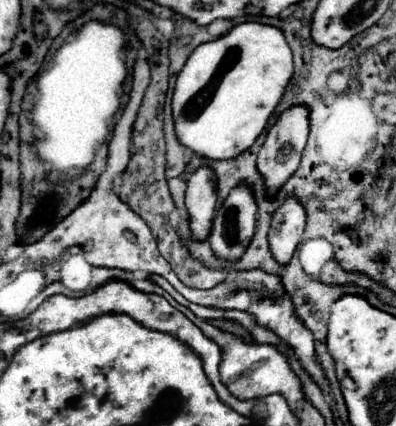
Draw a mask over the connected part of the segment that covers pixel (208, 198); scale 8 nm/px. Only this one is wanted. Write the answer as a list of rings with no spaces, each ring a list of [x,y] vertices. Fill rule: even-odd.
[[[198,168],[188,178],[186,208],[190,214],[192,240],[206,240],[216,212],[216,176],[210,168]]]

